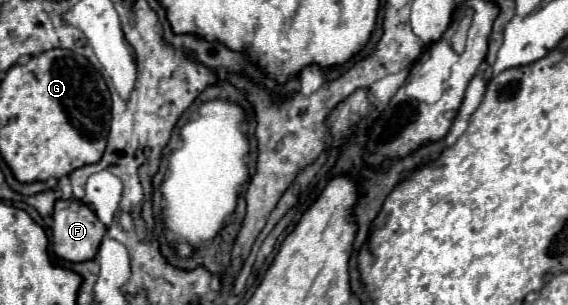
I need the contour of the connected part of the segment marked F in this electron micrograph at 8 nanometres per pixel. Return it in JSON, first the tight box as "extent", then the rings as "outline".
{"extent":[53,197,105,263],"outline":[[[71,197],[71,199],[59,199],[55,203],[53,211],[53,251],[57,257],[79,263],[89,261],[97,255],[97,247],[105,235],[105,225],[97,219],[95,211],[89,209],[83,201]]]}

